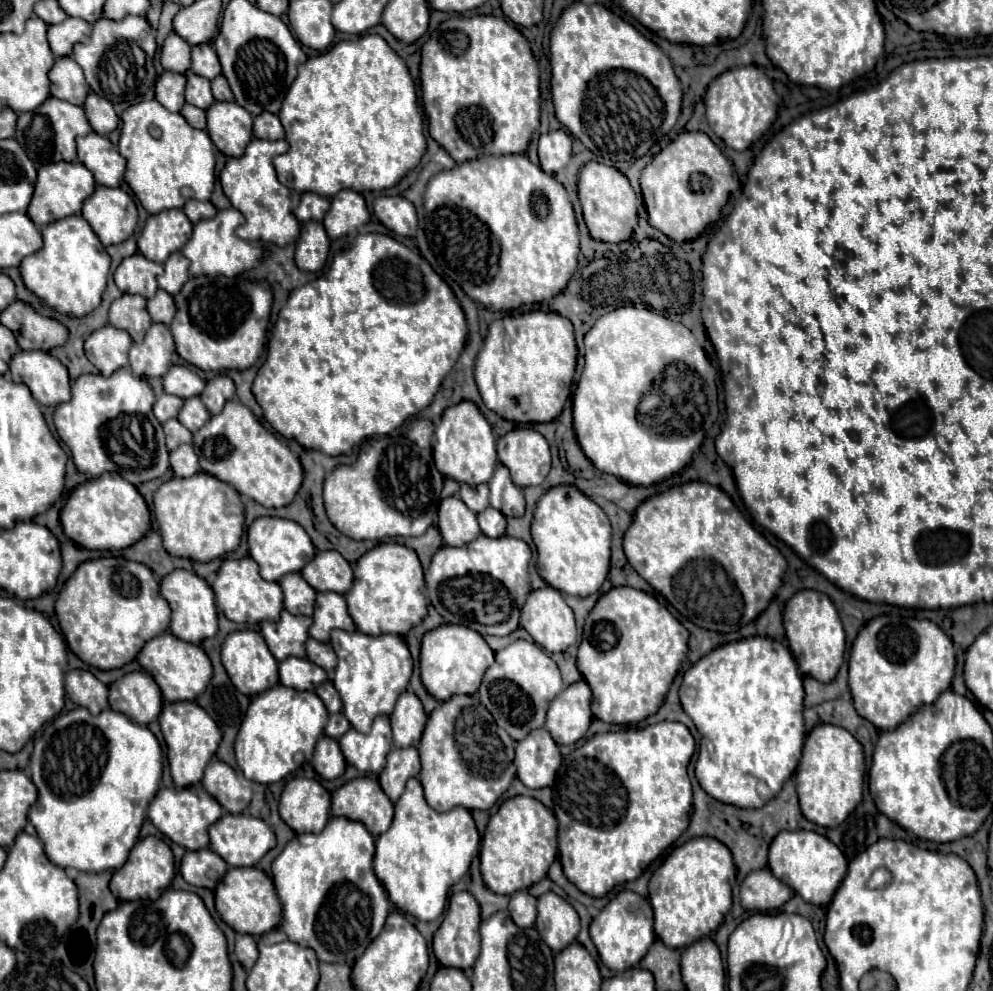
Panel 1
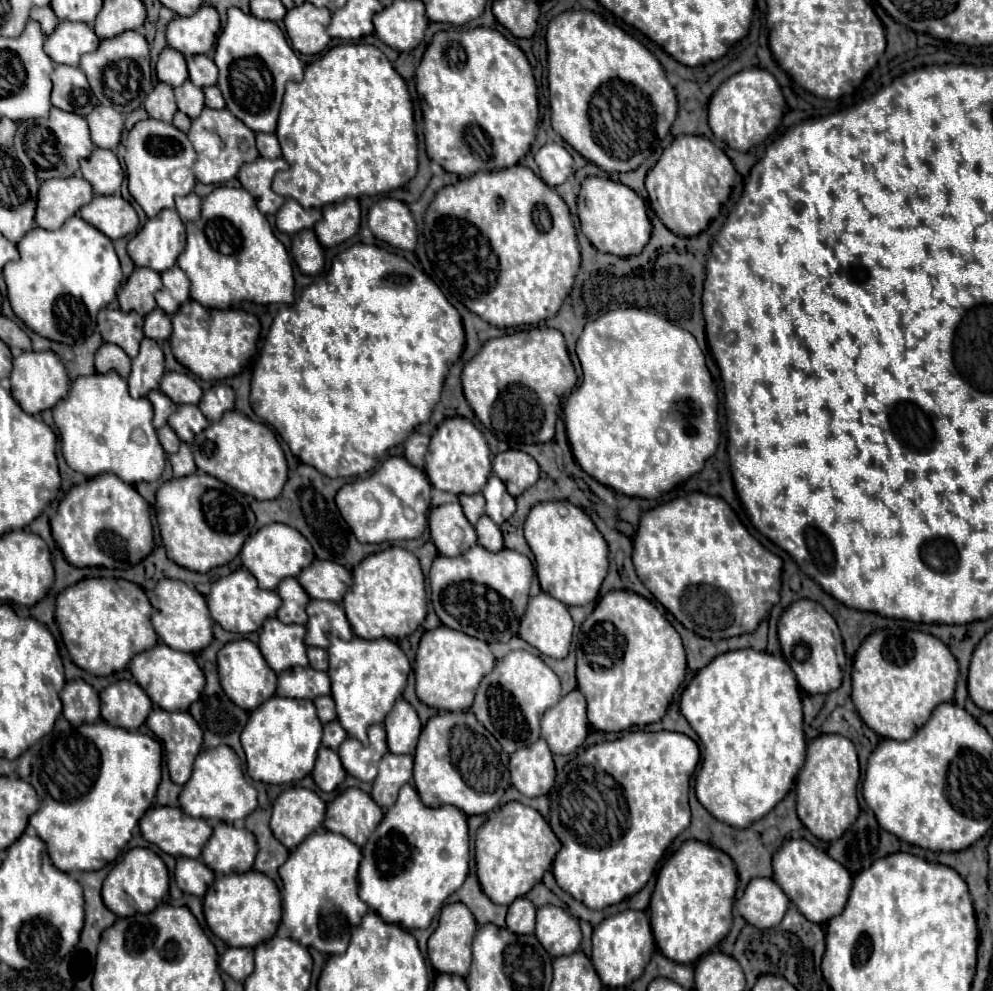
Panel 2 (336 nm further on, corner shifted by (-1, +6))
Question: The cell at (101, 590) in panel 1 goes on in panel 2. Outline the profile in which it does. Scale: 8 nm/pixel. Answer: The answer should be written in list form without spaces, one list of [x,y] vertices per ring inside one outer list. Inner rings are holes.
[[[83,579],[57,597],[55,621],[71,661],[95,677],[125,669],[133,655],[157,643],[149,623],[151,603],[141,587],[125,579]]]

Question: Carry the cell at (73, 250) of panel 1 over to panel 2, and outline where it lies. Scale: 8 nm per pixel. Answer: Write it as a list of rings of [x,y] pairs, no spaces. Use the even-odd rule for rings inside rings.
[[[73,215],[57,231],[47,231],[41,227],[31,229],[17,243],[17,251],[21,255],[19,261],[7,263],[3,267],[3,279],[7,285],[7,299],[11,303],[13,313],[29,329],[33,329],[41,337],[47,337],[57,343],[75,345],[75,343],[81,343],[85,337],[89,337],[95,331],[97,313],[117,297],[117,291],[123,281],[121,263],[117,259],[117,253],[113,249],[111,239],[105,237],[101,231],[97,231],[87,221],[83,221],[79,215]]]

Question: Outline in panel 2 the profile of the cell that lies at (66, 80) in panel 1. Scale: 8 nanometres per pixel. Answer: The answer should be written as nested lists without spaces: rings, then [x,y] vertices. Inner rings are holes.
[[[55,65],[51,79],[53,79],[51,91],[53,107],[87,117],[89,111],[93,111],[93,107],[99,105],[97,97],[91,93],[87,77],[79,67]]]

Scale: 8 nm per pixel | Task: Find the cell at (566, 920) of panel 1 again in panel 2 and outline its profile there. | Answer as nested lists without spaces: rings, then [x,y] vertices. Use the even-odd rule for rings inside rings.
[[[555,905],[537,909],[535,935],[545,951],[549,951],[549,955],[553,957],[571,955],[581,943],[579,921]]]

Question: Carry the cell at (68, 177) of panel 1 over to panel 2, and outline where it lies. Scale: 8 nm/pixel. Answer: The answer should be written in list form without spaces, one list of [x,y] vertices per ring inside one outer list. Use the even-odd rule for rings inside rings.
[[[79,175],[43,181],[37,195],[35,223],[43,229],[57,229],[91,199],[93,187]]]

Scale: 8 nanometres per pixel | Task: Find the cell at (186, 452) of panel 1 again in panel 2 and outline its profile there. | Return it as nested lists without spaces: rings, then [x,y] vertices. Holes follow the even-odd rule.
[[[181,443],[179,451],[173,453],[173,455],[169,455],[169,461],[173,465],[175,477],[185,477],[185,475],[191,475],[191,473],[197,471],[195,461],[193,461],[193,453],[191,453],[191,449],[189,449],[187,443]]]

